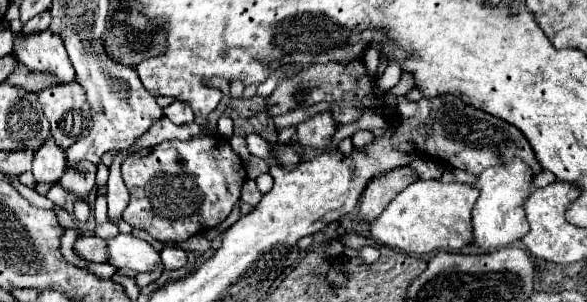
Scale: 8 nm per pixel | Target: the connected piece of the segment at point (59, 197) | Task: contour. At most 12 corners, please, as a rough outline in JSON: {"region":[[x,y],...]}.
{"region":[[57,183],[45,195],[55,207],[63,209],[67,191]]}

